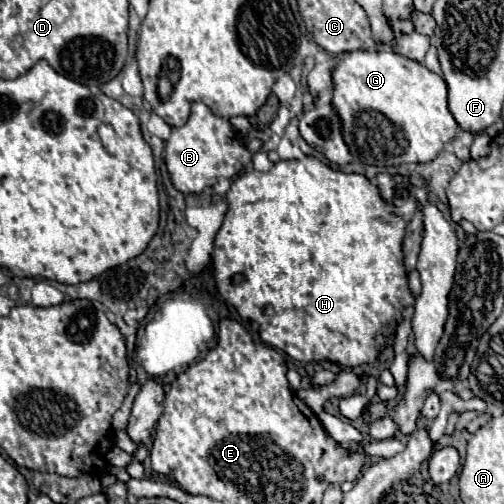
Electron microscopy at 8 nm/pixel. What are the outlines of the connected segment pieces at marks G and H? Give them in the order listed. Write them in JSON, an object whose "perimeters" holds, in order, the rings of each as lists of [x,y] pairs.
{"perimeters":[[[[355,51],[339,61],[333,73],[335,95],[331,99],[339,117],[343,119],[343,137],[349,145],[349,151],[355,159],[361,159],[367,165],[391,167],[391,165],[409,165],[409,163],[427,163],[435,159],[443,145],[451,143],[461,127],[453,119],[447,107],[447,83],[441,75],[429,71],[417,61],[401,57],[395,51]]],[[[303,157],[303,159],[291,159],[291,161],[277,161],[273,169],[267,173],[249,171],[237,177],[231,183],[231,189],[227,191],[225,197],[229,201],[229,211],[217,233],[215,251],[213,251],[217,289],[223,295],[223,299],[229,301],[245,321],[257,323],[263,343],[279,351],[285,351],[289,357],[297,361],[317,363],[325,359],[331,363],[339,363],[343,367],[375,363],[381,351],[395,337],[397,323],[403,321],[403,309],[415,301],[415,295],[411,293],[411,287],[409,287],[409,271],[405,271],[405,255],[401,251],[401,239],[405,237],[407,225],[405,225],[405,219],[401,219],[401,215],[397,215],[397,211],[393,211],[393,207],[389,207],[389,203],[381,199],[381,191],[377,191],[377,185],[373,185],[365,175],[343,173],[343,171],[327,167],[315,157]]]]}

